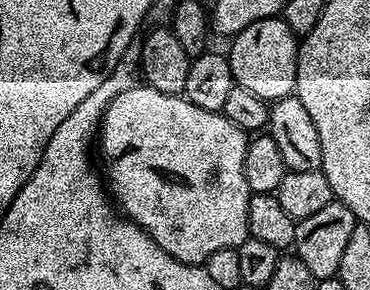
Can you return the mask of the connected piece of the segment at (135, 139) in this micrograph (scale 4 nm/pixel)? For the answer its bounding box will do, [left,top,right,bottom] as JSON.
[98,84,250,266]

